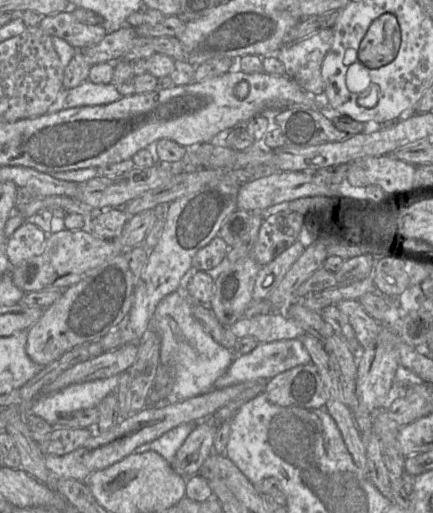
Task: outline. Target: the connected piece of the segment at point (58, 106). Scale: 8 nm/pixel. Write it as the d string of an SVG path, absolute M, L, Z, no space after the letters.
M86 80L75 88L62 89L56 100L49 106L46 114L81 106L106 105L121 97L112 83L95 84Z

